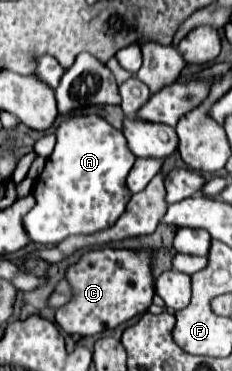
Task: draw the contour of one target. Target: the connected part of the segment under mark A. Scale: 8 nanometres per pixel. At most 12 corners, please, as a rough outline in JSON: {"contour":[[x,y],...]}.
{"contour":[[70,115],[32,189],[30,239],[108,229],[136,155],[106,119]]}

